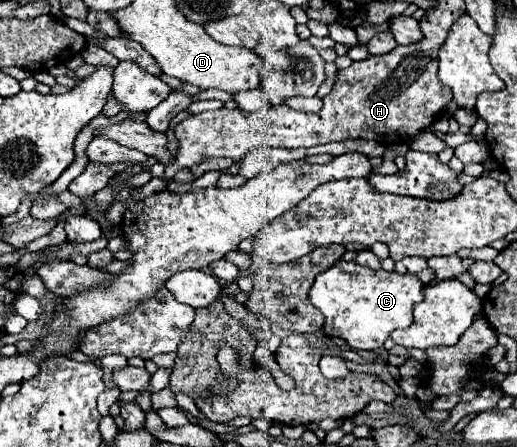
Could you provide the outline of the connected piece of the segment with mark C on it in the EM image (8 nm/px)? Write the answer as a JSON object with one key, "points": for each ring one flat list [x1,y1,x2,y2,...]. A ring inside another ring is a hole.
{"points":[[337,261,321,273,311,291,311,303,325,315,323,331,331,337,341,337,351,349,375,351,381,349,391,331,405,329,413,323,413,305,423,301,423,283,417,275,401,275,397,271,373,271,355,261]]}

